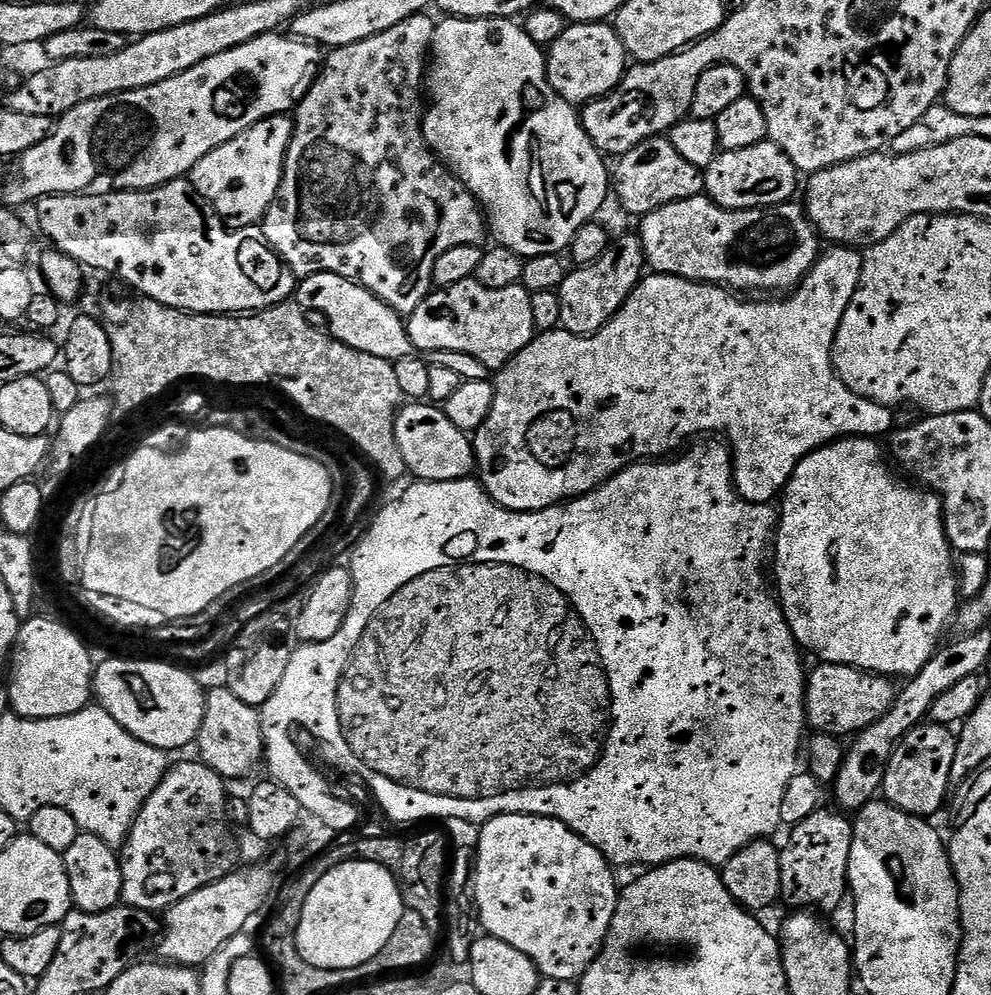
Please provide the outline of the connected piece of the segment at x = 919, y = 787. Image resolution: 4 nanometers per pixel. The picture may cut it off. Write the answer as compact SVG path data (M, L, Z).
M925 722L909 730L897 744L896 753L888 763L882 789L883 799L912 816L932 818L943 806L948 787L954 784L952 771L957 747L957 733L943 724Z

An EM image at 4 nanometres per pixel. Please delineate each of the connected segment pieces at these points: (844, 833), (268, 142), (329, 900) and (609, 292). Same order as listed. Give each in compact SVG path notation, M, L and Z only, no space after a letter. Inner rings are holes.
M821 810L810 814L800 824L791 829L792 841L788 845L783 845L780 853L782 862L782 886L780 887L780 900L789 904L792 910L815 910L820 914L832 912L840 903L844 896L849 895L850 885L848 882L848 867L850 866L850 850L852 849L853 821L849 819L843 811L827 812Z
M288 114L271 116L250 126L230 142L210 150L210 154L206 154L206 158L198 161L192 167L190 183L196 187L198 194L202 194L202 198L206 198L210 202L210 206L214 206L214 210L225 224L233 228L250 228L259 225L263 221L264 215L268 213L269 206L275 202L280 189L280 183L284 177L284 159L288 156L293 131L294 120Z
M351 860L342 866L334 866L334 870L310 890L296 935L298 950L315 968L346 970L362 966L390 942L398 930L398 922L405 915L404 895L396 877L383 864Z
M636 234L615 237L602 258L592 264L573 267L558 289L562 302L560 322L563 331L572 332L575 336L592 336L606 327L636 289L645 272L644 247Z

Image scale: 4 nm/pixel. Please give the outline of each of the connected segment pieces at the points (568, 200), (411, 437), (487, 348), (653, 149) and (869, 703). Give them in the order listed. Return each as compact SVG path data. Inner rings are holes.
M444 18L436 25L436 33L432 39L430 53L430 71L426 76L426 92L430 97L424 114L424 137L429 148L460 177L467 188L476 197L485 217L487 227L497 236L503 247L514 250L522 257L555 256L563 253L571 245L572 239L582 230L586 223L594 221L602 200L610 191L610 168L604 165L605 157L596 143L590 138L585 128L581 113L566 98L562 98L554 90L548 80L548 61L541 45L528 37L519 23L508 18L489 18L487 20L466 20L463 18Z
M408 402L396 413L396 441L402 450L405 469L417 481L462 480L469 475L474 461L474 444L469 433L458 430L443 407L432 402Z
M475 278L429 292L418 310L407 317L406 327L417 353L457 352L493 370L507 368L513 358L538 335L532 293L523 283L491 288L482 286Z
M667 135L651 136L646 142L634 146L634 150L619 157L617 168L614 168L614 191L628 211L636 218L642 218L647 212L658 210L667 204L682 202L686 198L694 198L704 192L704 174L698 166L690 166L678 150L668 140Z
M820 662L815 666L817 668L813 672L811 669L806 676L804 714L807 723L811 727L813 724L817 733L828 733L839 738L859 734L881 720L896 701L897 685L892 685L895 683L887 676L862 672L845 664Z

